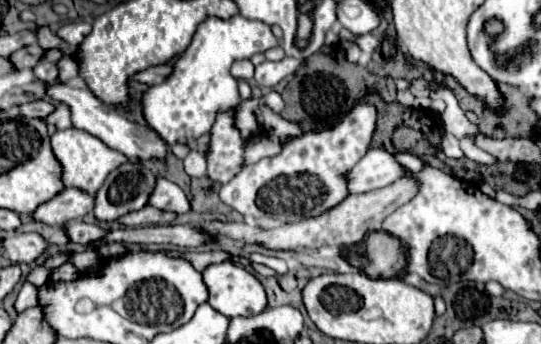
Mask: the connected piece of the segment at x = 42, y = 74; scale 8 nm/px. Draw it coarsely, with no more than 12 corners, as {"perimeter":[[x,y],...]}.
{"perimeter":[[51,49],[33,69],[41,83],[57,79],[55,63],[61,59],[61,51]]}

